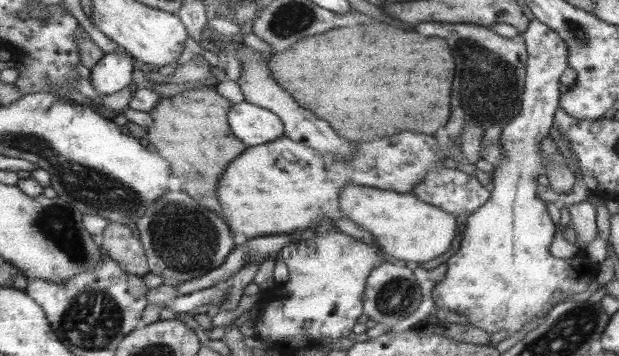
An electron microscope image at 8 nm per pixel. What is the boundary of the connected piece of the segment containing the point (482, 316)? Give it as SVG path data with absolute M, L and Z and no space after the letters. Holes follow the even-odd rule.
M536 18L529 22L522 36L528 59L522 109L501 128L503 160L494 166L491 182L494 189L488 202L468 216L466 228L460 234L460 247L445 261L448 266L445 278L432 292L434 308L444 306L458 311L468 323L488 333L508 330L508 336L535 317L546 316L552 306L568 300L566 295L586 291L590 279L600 269L600 264L594 262L594 254L586 248L568 261L550 253L556 226L548 214L546 201L537 195L536 178L542 174L539 145L548 136L554 114L560 108L560 80L569 67L569 49L558 33ZM556 290L564 294L560 301L553 298Z

